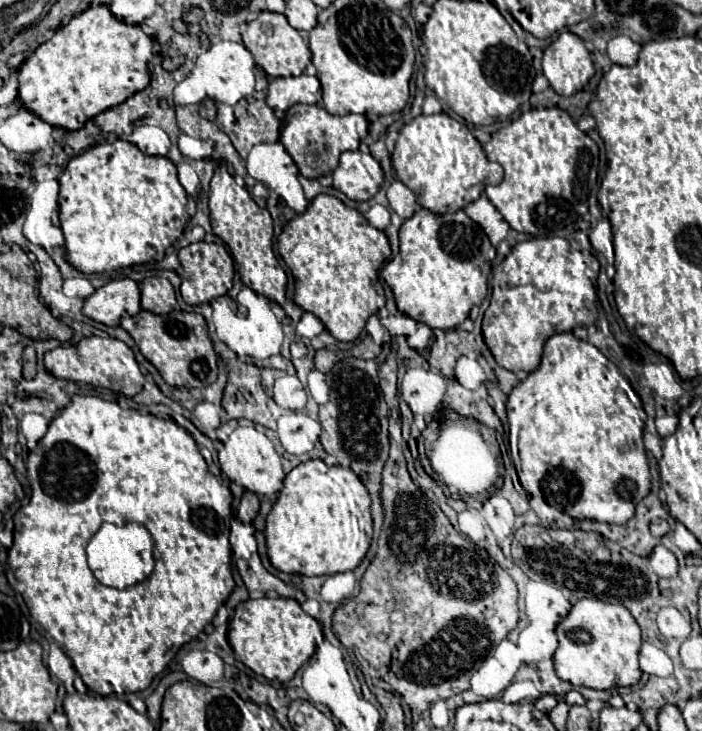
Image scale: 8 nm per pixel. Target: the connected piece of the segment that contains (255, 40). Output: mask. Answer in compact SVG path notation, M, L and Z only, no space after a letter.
M271 11L259 13L259 17L251 21L243 31L243 43L253 53L257 65L271 77L297 77L311 63L309 45L303 41L299 31L293 29L289 21L279 13L271 13Z

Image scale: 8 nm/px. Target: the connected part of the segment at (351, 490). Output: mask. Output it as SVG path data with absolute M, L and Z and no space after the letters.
M311 459L297 465L283 481L283 489L267 515L265 539L269 561L275 569L299 575L335 575L355 569L369 551L373 521L369 509L369 493L361 479L341 465L325 465L321 459Z

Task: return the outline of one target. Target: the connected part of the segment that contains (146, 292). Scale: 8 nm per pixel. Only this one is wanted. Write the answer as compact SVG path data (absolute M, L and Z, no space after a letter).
M147 277L141 283L141 307L153 313L169 313L177 305L173 285L163 277Z

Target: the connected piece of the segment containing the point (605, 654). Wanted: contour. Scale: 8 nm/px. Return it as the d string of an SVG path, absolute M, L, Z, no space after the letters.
M579 599L573 603L569 615L557 623L555 631L559 645L553 653L553 665L559 679L575 687L583 685L591 689L627 687L639 681L641 669L637 657L641 649L641 629L623 605Z

